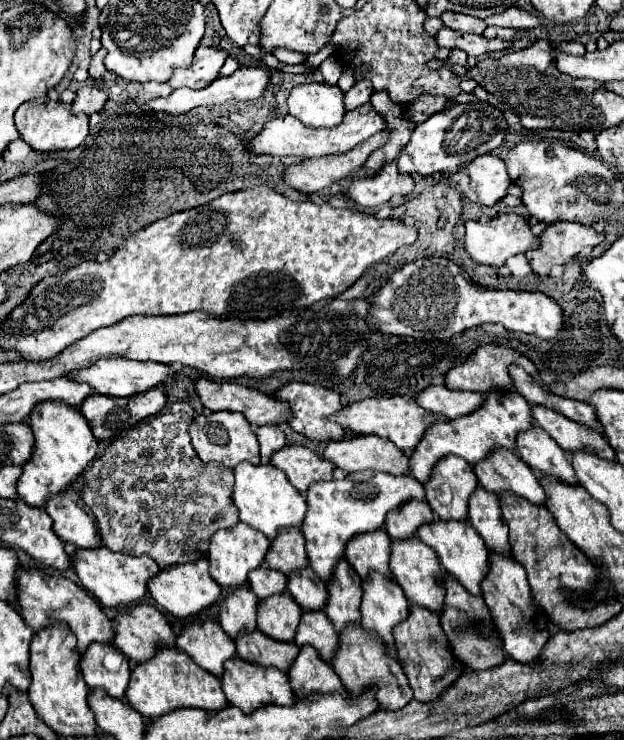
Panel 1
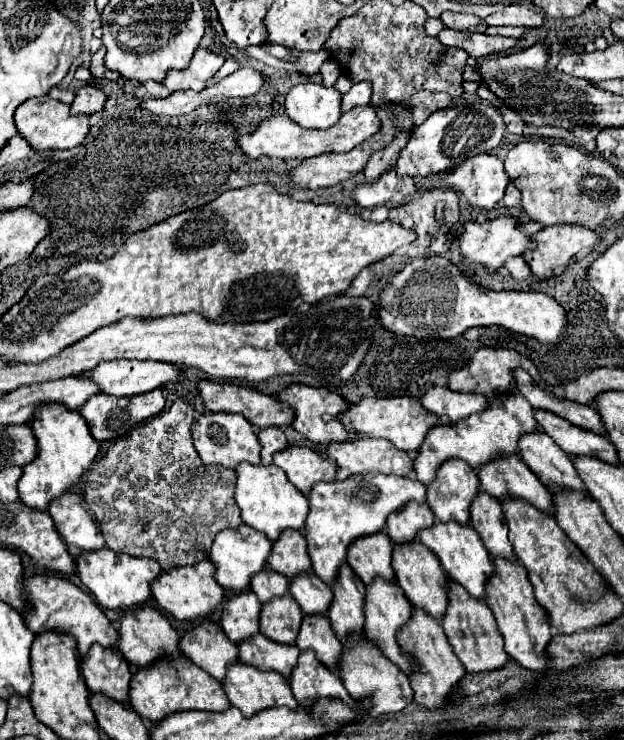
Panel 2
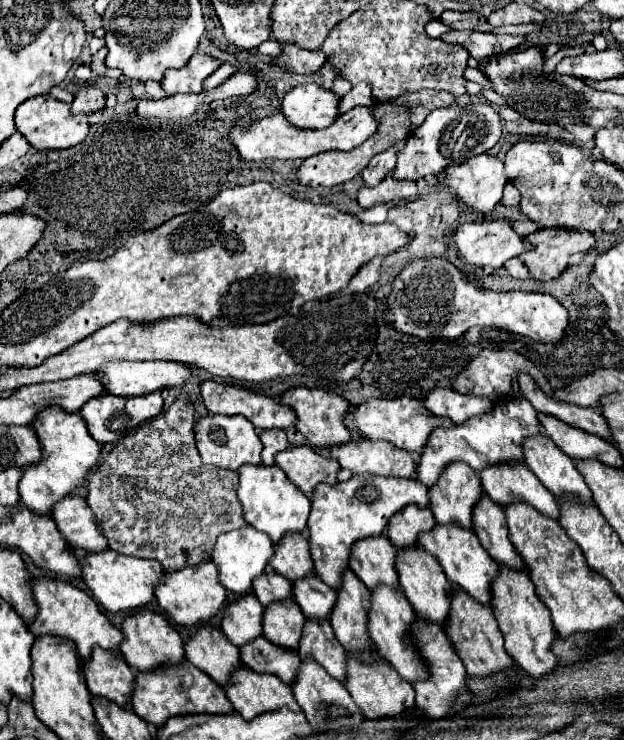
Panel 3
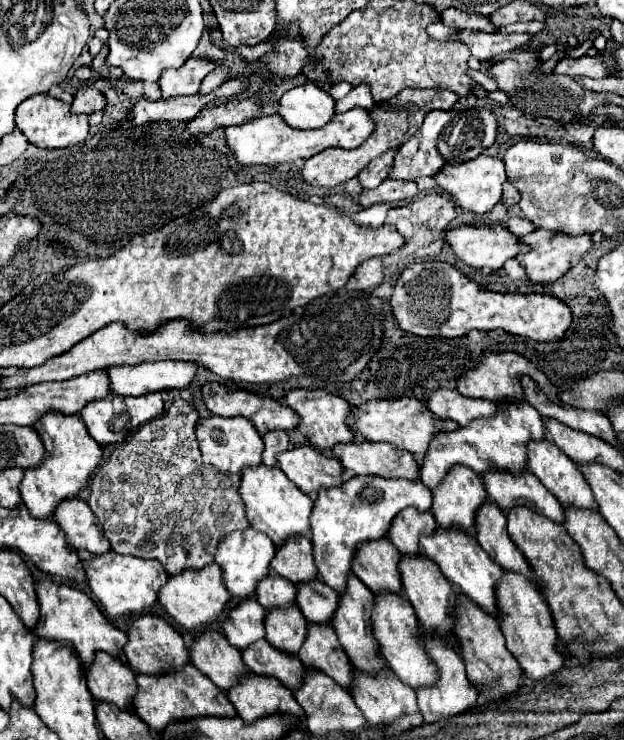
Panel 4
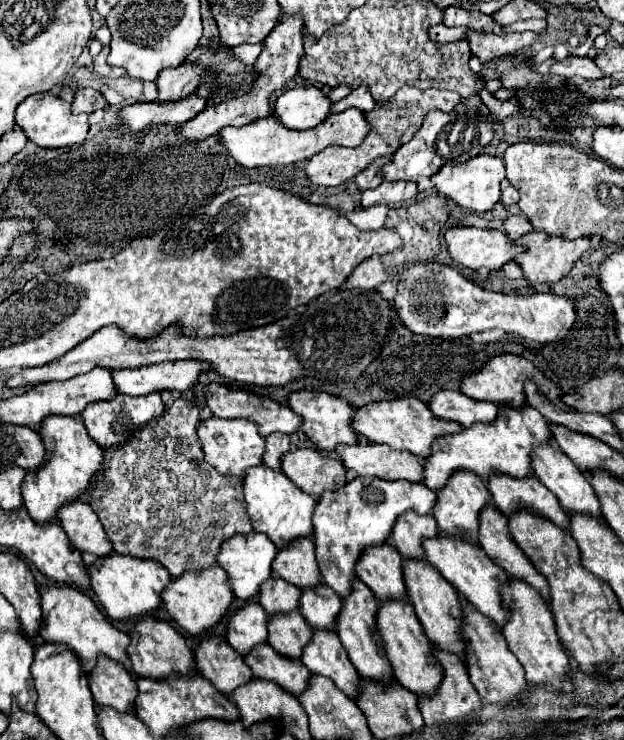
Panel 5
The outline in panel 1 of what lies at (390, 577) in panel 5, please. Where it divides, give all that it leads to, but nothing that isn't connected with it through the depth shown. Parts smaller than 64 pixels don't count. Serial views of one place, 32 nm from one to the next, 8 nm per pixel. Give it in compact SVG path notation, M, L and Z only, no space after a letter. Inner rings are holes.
M376 530L352 538L352 542L348 542L346 546L344 558L362 580L368 580L370 572L392 576L388 566L390 550L392 550L392 540L388 538L388 534L384 530Z

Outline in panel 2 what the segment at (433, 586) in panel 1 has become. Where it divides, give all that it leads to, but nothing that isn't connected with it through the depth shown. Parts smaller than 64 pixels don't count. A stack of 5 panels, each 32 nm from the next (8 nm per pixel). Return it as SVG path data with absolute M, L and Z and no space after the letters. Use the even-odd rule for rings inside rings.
M414 540L412 544L400 544L394 548L392 568L396 572L396 582L408 596L410 604L414 608L428 612L432 618L442 620L442 616L448 608L448 580L446 580L444 570L440 568L440 562L436 560L436 556L426 546L422 546L418 540Z

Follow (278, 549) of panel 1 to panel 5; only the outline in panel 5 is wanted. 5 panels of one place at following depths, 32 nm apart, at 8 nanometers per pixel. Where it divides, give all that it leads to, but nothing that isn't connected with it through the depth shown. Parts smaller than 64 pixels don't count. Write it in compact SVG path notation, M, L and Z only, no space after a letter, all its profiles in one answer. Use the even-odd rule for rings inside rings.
M310 538L296 540L290 548L280 550L272 562L272 568L282 580L298 588L312 588L322 584L320 568L316 564L316 548Z

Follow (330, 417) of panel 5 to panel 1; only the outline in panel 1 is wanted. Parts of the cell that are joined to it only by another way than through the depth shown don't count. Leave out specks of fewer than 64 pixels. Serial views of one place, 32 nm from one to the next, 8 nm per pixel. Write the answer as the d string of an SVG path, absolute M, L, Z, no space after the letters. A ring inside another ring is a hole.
M290 382L284 388L280 388L274 396L278 400L284 400L284 402L290 404L292 418L288 420L288 424L296 432L304 434L308 440L314 440L314 442L344 440L344 428L332 420L332 416L342 408L342 400L334 390L328 390L324 386L310 386L310 384L302 384L302 382Z

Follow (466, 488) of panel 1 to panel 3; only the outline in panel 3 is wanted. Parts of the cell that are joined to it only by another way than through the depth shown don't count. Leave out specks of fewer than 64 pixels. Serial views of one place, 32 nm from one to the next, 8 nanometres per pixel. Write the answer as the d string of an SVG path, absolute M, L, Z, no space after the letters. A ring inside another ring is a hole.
M454 462L430 488L430 510L438 524L458 524L472 530L472 512L482 496L480 474L464 462Z

